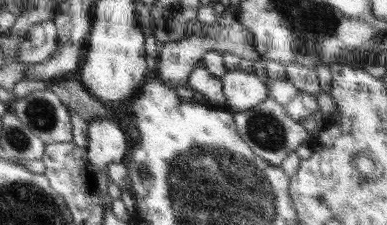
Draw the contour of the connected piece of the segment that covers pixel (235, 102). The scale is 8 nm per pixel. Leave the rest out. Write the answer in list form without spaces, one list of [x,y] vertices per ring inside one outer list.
[[[243,69],[226,72],[221,78],[223,94],[226,96],[226,108],[242,111],[256,107],[268,97],[267,85],[254,73]]]

